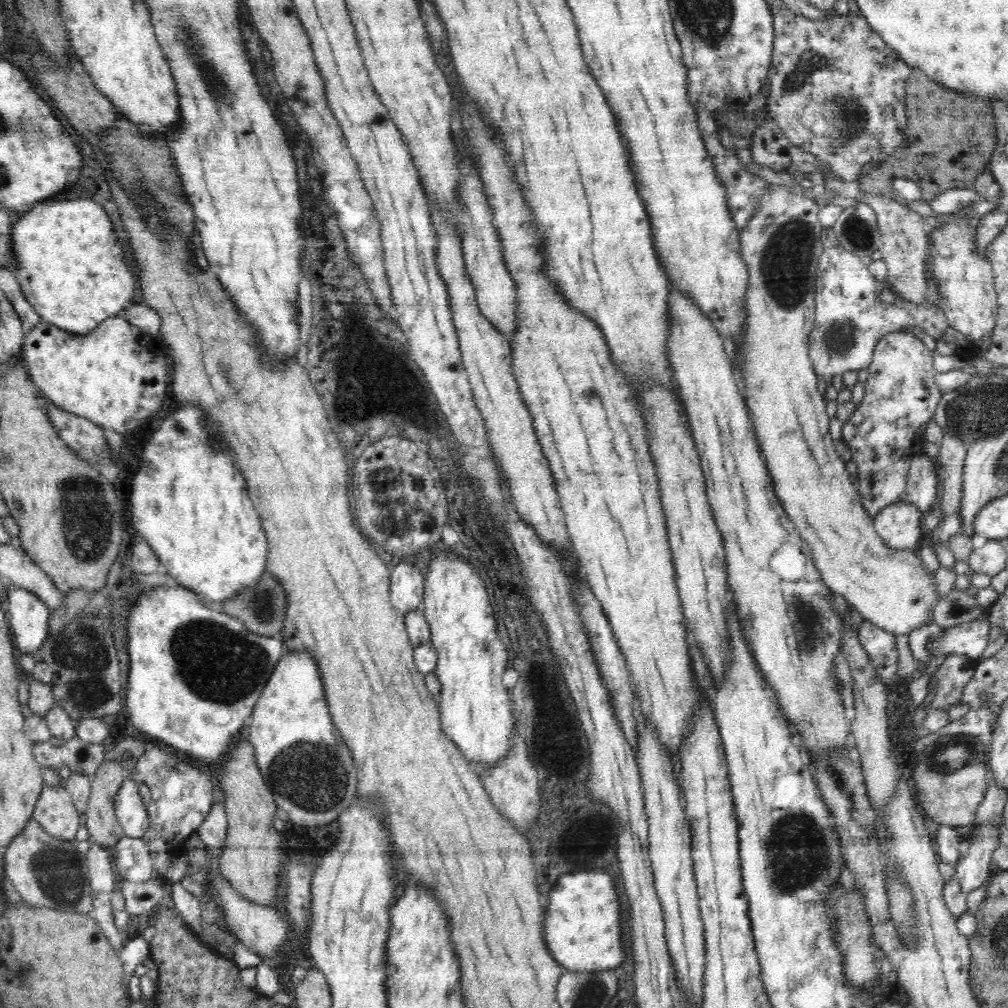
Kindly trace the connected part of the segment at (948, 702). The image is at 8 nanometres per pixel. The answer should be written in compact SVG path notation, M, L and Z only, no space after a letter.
M966 653L948 656L934 673L934 688L929 686L931 706L945 710L952 721L970 712L963 701L963 690L971 681L978 664L979 660L969 658Z

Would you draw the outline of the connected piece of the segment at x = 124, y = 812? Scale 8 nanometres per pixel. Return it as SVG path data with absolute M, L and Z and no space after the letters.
M126 777L114 803L115 815L126 837L143 838L149 827L147 807L140 798L139 783Z

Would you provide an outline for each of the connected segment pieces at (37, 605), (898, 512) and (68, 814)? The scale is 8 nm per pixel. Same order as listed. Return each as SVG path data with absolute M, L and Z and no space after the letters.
M7 584L9 628L14 632L14 646L19 654L32 654L48 638L51 610L46 603L26 589Z
M901 499L873 518L876 533L885 546L894 550L914 549L922 536L924 513Z
M44 785L36 802L33 818L48 834L60 840L75 841L80 828L78 815L71 794L64 787Z

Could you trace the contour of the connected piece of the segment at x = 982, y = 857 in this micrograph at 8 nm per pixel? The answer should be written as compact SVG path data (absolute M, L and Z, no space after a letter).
M1004 822L973 827L968 853L955 864L955 877L960 881L962 892L968 894L990 881L994 873L992 856L1000 847L1000 832L1004 829Z

